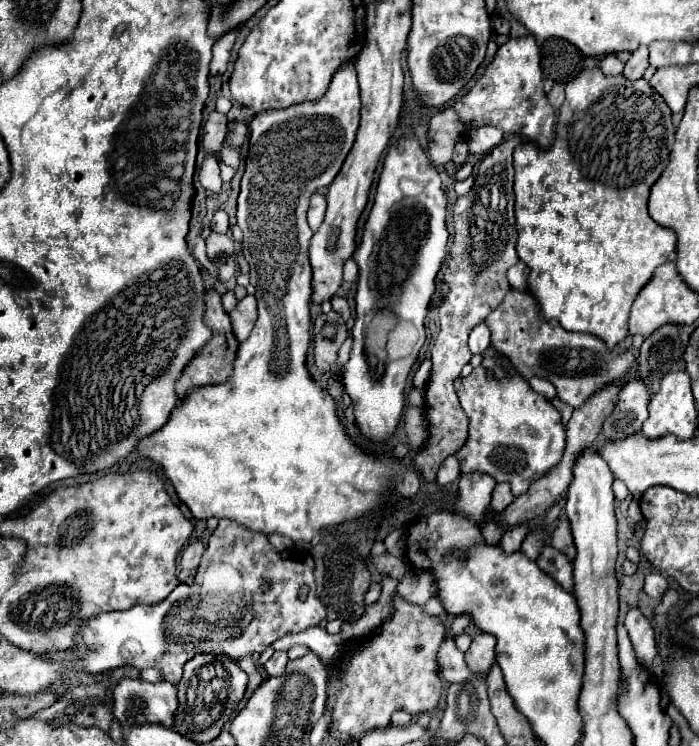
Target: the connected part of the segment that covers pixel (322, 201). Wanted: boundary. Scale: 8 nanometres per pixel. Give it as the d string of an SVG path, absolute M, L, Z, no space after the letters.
M314 194L310 200L310 210L308 210L308 224L312 230L318 230L322 220L324 220L327 208L327 200L322 194Z

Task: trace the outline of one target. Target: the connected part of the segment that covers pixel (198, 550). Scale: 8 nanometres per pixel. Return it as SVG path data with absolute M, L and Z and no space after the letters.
M200 540L192 542L190 546L186 546L182 550L182 556L180 556L180 566L184 570L192 570L200 564L200 558L202 558L202 552L204 552L204 544Z

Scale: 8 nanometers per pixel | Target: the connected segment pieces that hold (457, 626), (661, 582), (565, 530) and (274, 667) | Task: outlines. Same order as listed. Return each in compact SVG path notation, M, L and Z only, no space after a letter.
M464 614L464 615L457 616L450 626L451 636L455 638L463 634L470 623L471 623L471 618L469 615Z
M652 572L652 574L646 576L646 580L644 580L644 592L650 598L660 598L666 590L668 590L668 582L666 582L666 578L662 574Z
M560 520L558 522L558 526L550 534L550 544L556 550L564 552L570 560L576 556L576 546L574 546L574 540L572 540L572 530L570 530L570 522L568 520Z
M274 652L272 658L264 664L264 670L268 676L282 676L286 670L286 662L288 662L286 652Z

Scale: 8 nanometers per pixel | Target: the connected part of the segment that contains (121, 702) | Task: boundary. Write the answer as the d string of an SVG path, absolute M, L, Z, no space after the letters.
M122 678L114 686L114 718L122 724L122 728L142 724L162 724L166 728L172 728L176 708L178 708L176 686L170 682L150 684L140 678Z

